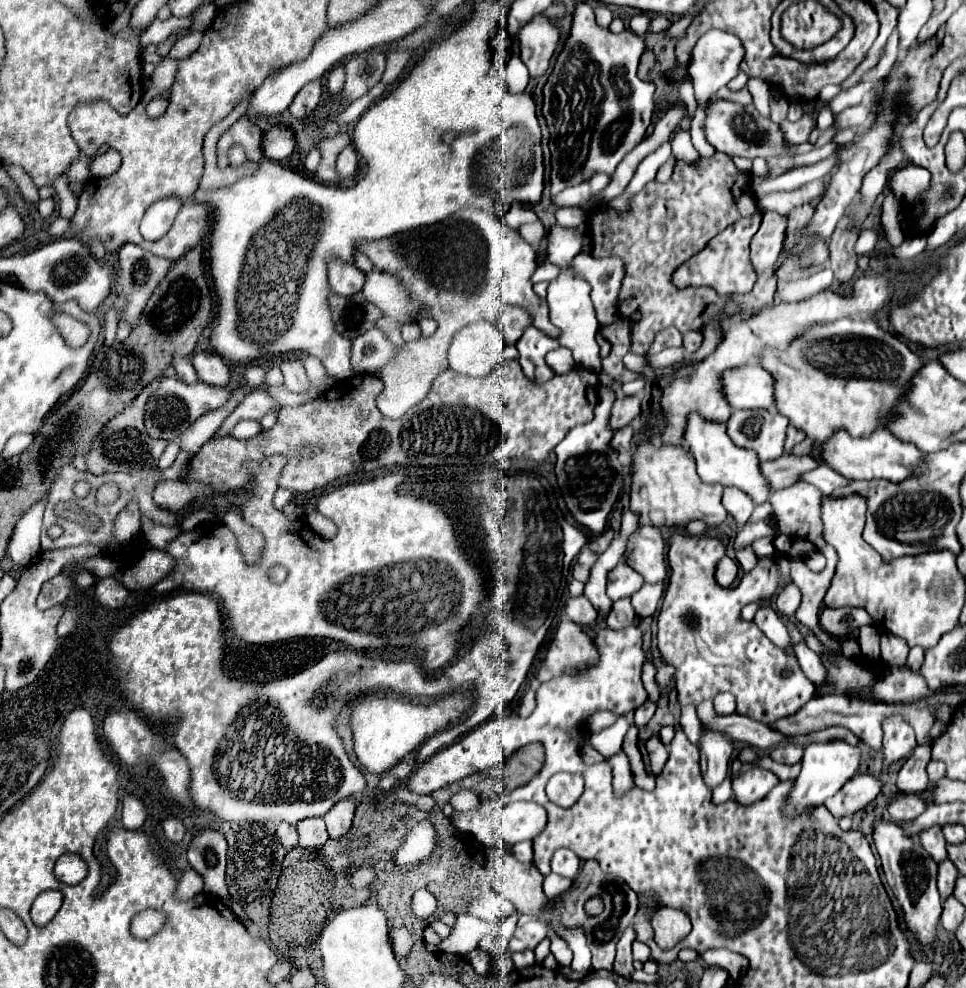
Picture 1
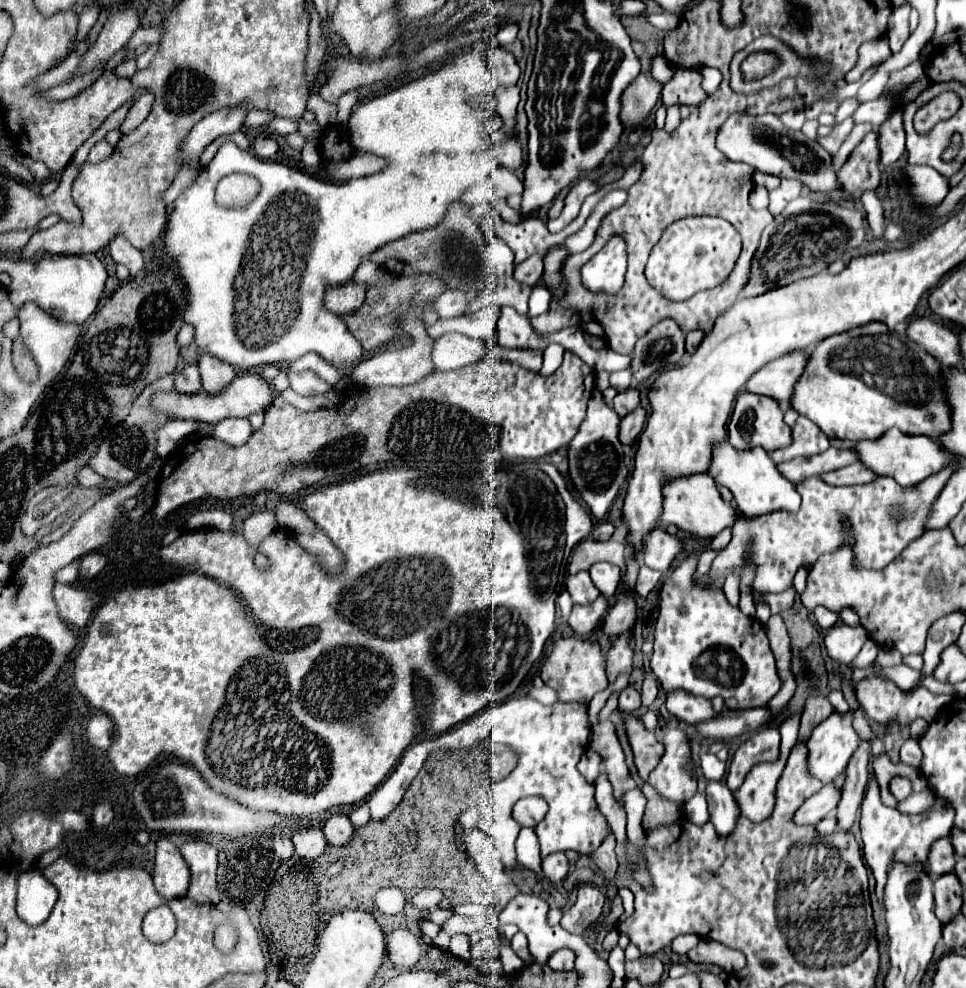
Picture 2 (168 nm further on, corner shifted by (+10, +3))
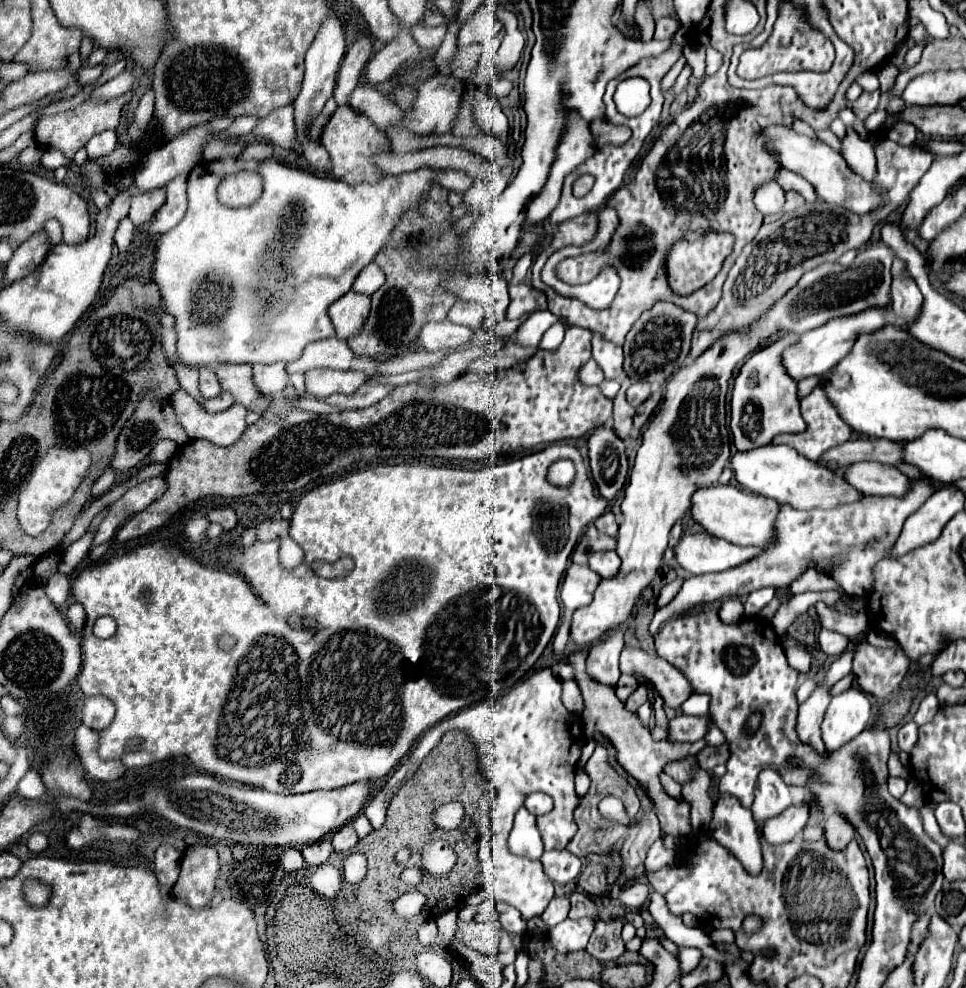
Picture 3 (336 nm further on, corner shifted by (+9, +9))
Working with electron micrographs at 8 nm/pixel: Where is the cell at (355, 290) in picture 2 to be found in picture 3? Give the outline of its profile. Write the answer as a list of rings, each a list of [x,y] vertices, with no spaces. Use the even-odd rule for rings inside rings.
[[[355,291],[345,293],[329,307],[329,317],[333,321],[335,335],[343,341],[347,341],[353,335],[359,335],[367,315],[369,315],[369,297],[359,295]]]

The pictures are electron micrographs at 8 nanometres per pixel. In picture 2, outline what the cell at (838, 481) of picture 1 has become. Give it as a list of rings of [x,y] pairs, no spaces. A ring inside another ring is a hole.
[[[852,463],[852,465],[846,465],[836,471],[820,475],[820,479],[828,485],[860,485],[860,483],[872,481],[874,477],[878,477],[878,475],[870,473],[870,469],[866,469],[862,463]]]

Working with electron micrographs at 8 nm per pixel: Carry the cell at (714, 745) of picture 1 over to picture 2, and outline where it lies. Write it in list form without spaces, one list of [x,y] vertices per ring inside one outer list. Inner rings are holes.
[[[708,781],[706,799],[710,819],[720,835],[728,835],[734,829],[734,821],[738,819],[738,807],[734,805],[732,791],[722,781]]]

